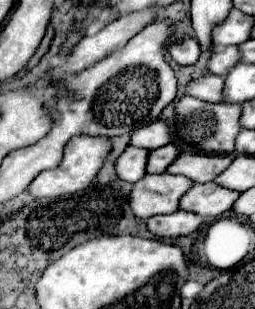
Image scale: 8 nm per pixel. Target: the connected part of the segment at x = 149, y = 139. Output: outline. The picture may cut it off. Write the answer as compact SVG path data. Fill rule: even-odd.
M155 120L155 122L135 130L133 136L131 136L133 146L149 148L149 150L161 148L161 146L169 144L171 140L173 140L173 132L171 132L171 128L169 128L169 124L165 120Z

